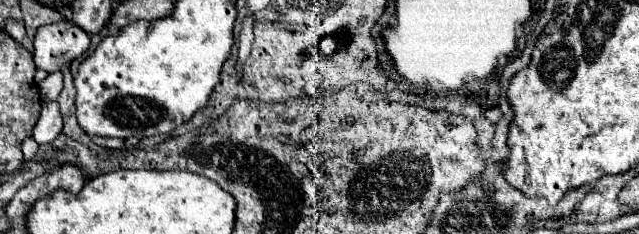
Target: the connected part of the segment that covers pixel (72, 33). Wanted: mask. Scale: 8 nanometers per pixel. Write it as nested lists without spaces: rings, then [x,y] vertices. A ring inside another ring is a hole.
[[[59,21],[37,29],[33,39],[33,61],[39,69],[53,73],[89,49],[89,35],[73,23]]]

